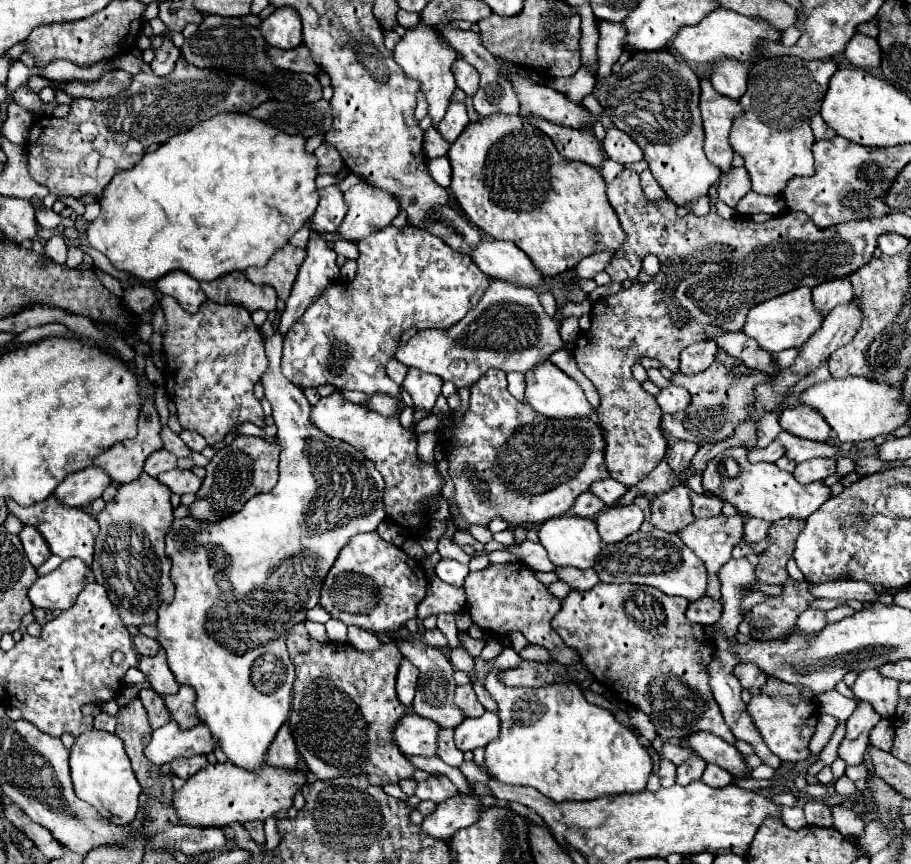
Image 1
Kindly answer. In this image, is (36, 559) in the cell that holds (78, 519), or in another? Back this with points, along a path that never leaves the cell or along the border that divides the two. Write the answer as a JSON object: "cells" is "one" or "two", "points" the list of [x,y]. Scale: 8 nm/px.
{"cells":"two","points":[[25,525],[34,526],[34,528],[40,531],[53,555]]}

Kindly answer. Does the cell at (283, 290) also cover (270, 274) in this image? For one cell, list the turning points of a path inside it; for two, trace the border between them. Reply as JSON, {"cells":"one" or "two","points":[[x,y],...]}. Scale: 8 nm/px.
{"cells":"one","points":[[276,282]]}

